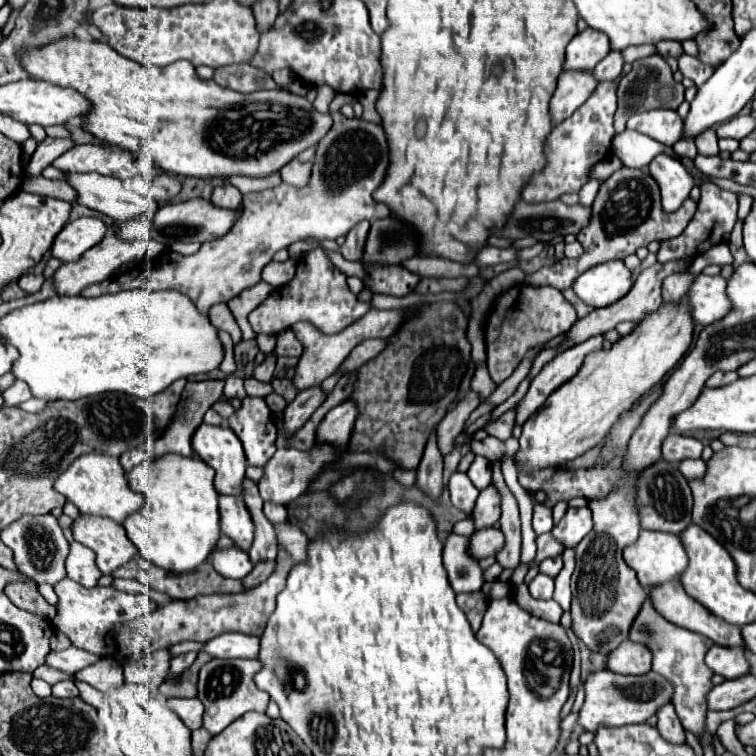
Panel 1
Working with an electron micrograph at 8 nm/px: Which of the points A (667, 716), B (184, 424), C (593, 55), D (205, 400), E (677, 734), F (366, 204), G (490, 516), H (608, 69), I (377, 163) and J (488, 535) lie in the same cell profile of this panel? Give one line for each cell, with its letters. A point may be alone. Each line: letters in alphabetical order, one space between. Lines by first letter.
A E
B D
C
F I
G
H
J

